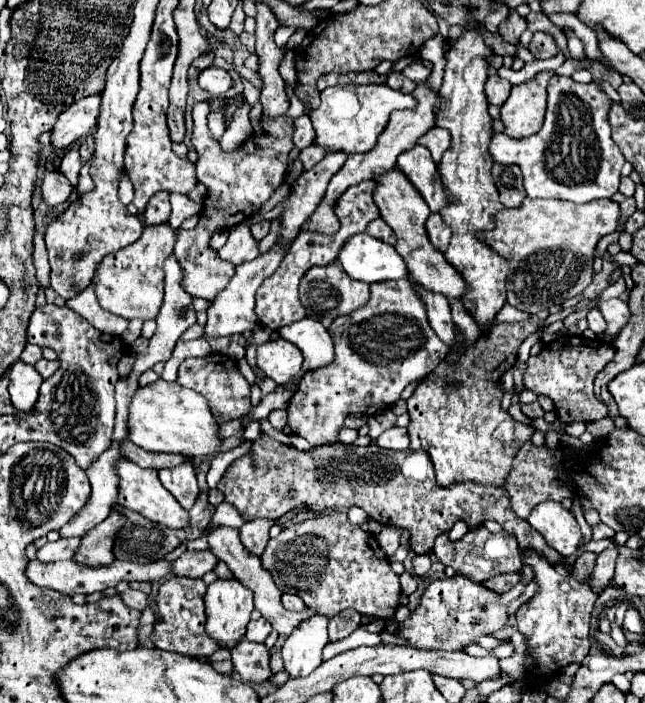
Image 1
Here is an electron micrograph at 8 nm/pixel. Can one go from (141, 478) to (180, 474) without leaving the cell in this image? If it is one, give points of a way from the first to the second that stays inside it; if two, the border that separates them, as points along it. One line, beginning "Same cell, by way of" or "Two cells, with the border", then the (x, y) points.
Two cells, with the border (158, 470), (158, 476), (163, 487), (175, 497), (179, 505), (183, 506), (183, 509), (189, 512)

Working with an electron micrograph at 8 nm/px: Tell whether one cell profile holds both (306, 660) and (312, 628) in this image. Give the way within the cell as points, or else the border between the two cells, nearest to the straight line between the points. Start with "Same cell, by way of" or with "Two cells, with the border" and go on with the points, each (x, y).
Same cell, by way of (309, 645)

